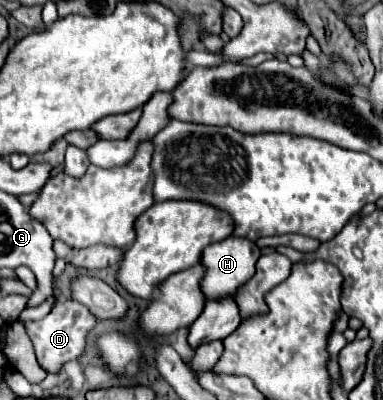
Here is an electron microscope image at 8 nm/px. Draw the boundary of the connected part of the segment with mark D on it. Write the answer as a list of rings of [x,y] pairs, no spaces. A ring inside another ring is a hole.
[[[57,299],[57,305],[51,309],[51,313],[45,319],[27,321],[25,327],[33,341],[33,349],[39,365],[49,373],[57,373],[59,367],[65,365],[67,361],[81,357],[85,351],[85,335],[95,325],[95,321],[97,321],[95,315],[89,313],[85,305],[77,301],[67,301],[67,299]]]

